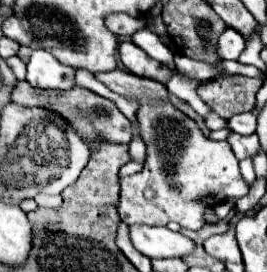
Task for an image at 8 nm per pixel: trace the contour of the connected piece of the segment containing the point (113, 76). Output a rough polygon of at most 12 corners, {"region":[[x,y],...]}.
{"region":[[97,80],[139,104],[147,158],[121,178],[127,226],[199,230],[249,192],[229,142],[207,138],[165,84]]}

